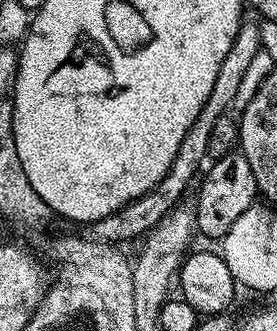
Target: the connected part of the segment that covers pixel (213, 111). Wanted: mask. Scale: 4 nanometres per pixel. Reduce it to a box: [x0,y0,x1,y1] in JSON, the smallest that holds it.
[82,19,261,245]

